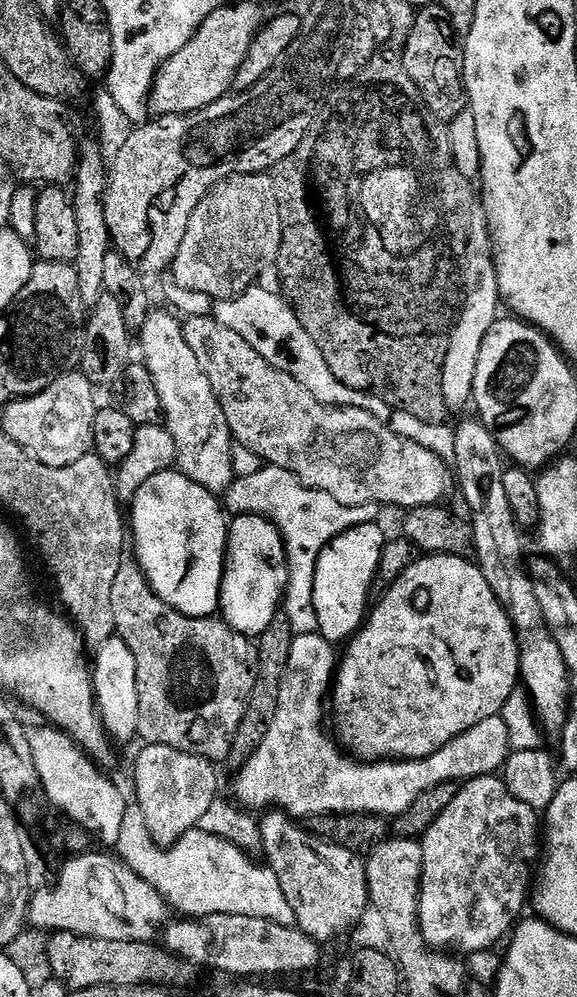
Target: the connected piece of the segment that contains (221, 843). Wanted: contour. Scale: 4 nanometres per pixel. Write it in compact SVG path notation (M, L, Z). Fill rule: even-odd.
M124 820L119 826L116 837L117 857L124 861L132 870L158 888L161 896L169 905L178 908L185 917L197 918L213 916L214 914L243 914L246 917L266 918L278 922L285 921L289 913L289 904L285 900L281 883L277 875L263 863L252 862L243 847L210 832L197 828L185 832L182 837L170 847L162 847L151 838L151 834L143 826L130 830L129 821Z

